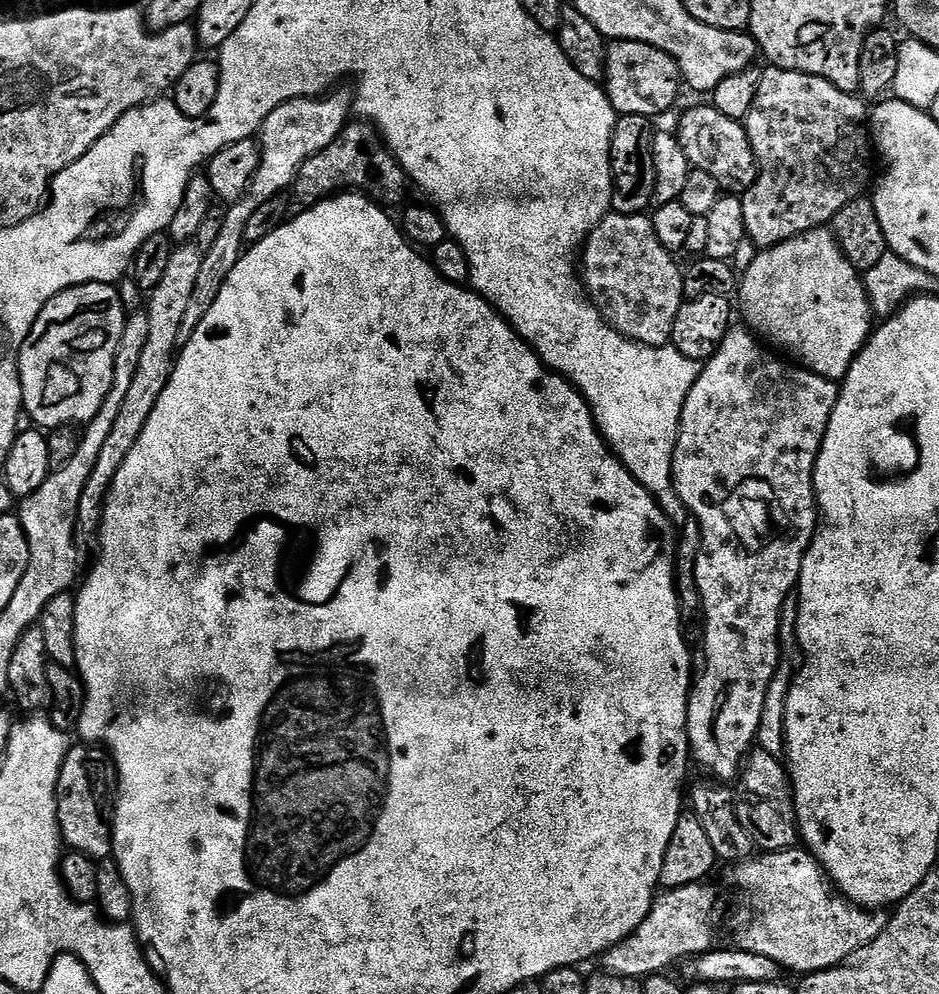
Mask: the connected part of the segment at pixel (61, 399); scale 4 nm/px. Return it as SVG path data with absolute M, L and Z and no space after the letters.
M79 284L59 292L38 314L26 342L20 348L20 381L23 411L37 429L87 426L102 406L114 378L114 354L122 338L126 309L111 284Z

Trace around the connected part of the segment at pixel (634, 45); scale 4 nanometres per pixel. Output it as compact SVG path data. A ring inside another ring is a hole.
M613 40L607 49L602 84L616 113L620 116L657 118L675 106L682 89L682 77L680 66L673 56L646 42L633 40Z

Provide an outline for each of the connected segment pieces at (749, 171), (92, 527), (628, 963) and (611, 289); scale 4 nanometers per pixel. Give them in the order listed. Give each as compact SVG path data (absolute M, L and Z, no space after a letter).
M704 102L690 109L680 120L678 135L682 150L693 169L705 171L725 193L743 194L756 181L758 165L756 157L752 155L750 138L743 123L734 118L726 118L726 114L713 108L711 103Z
M184 242L173 247L170 262L166 270L151 292L146 296L146 311L150 330L146 333L146 346L142 349L142 358L138 358L138 370L134 370L130 390L126 398L122 398L122 407L118 409L118 418L110 429L110 435L98 453L98 462L94 462L94 470L90 470L90 478L86 478L86 490L82 490L80 499L79 527L88 532L97 531L100 517L104 515L104 502L108 499L108 491L114 482L114 474L120 463L130 454L134 442L138 442L138 434L142 434L142 426L146 426L146 418L150 418L150 410L162 398L162 390L166 390L166 382L172 377L172 365L178 355L178 341L182 330L182 318L186 314L186 306L190 302L190 294L194 294L194 282L198 282L198 270L202 270L204 252L195 243Z
M698 883L661 891L638 930L603 952L603 971L612 976L647 978L667 973L671 964L679 965L709 951L717 943L716 896L704 887L708 886Z
M609 211L603 220L598 222L598 226L590 233L587 240L584 241L582 249L582 283L584 291L589 300L595 304L596 309L604 316L612 327L629 340L636 341L637 344L649 344L652 348L665 347L671 341L672 331L674 330L674 318L678 318L678 310L684 304L686 299L684 295L684 274L681 265L676 265L677 257L666 250L666 246L662 246L662 242L658 242L658 234L654 234L654 226L651 219L647 215L631 216L630 214L622 214L621 212Z

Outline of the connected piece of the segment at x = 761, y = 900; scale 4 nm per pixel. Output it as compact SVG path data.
M800 846L787 852L753 855L747 860L741 860L731 871L737 890L748 899L748 905L738 909L736 917L732 920L735 947L754 954L762 954L787 971L789 968L792 972L807 974L845 963L850 954L874 942L874 938L882 934L889 921L889 917L883 911L858 908L833 891L823 869L818 867L816 857Z

